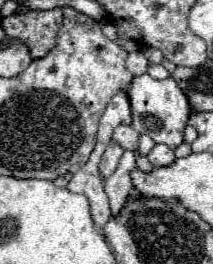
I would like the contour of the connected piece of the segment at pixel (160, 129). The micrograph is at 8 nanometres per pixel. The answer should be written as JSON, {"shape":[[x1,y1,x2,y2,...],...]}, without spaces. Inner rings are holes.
{"shape":[[148,74,136,76,128,88,128,96,132,106,132,128,138,134,148,134,154,142,162,142,170,148,178,148,184,142,184,128,192,116,192,108,174,78,154,80]]}

